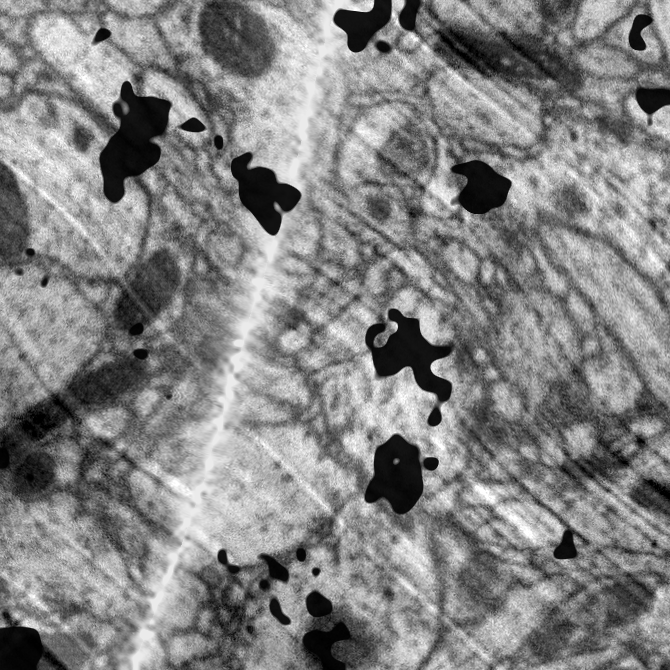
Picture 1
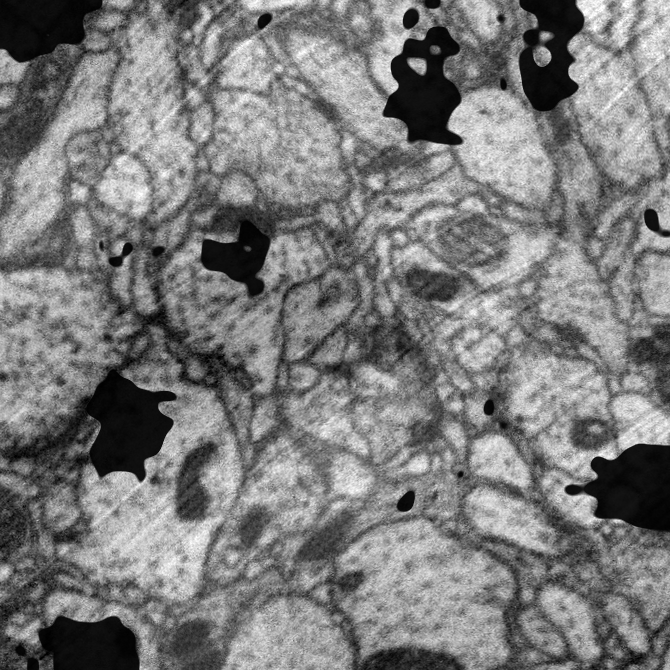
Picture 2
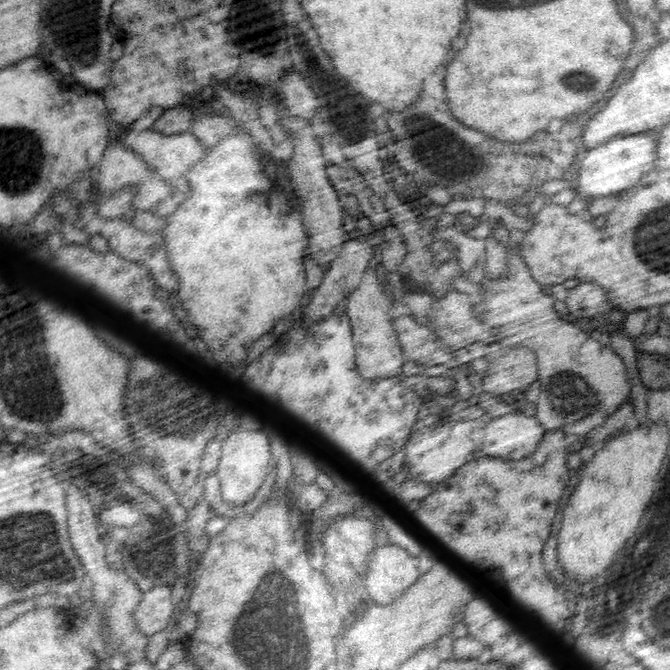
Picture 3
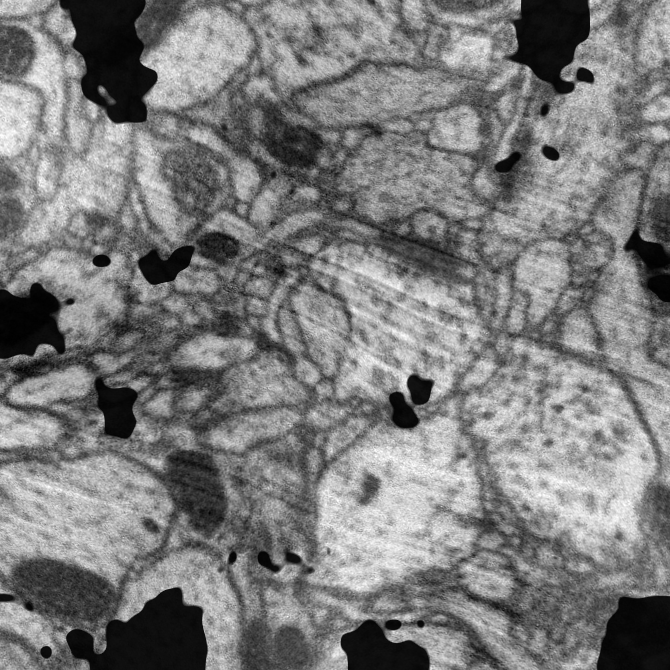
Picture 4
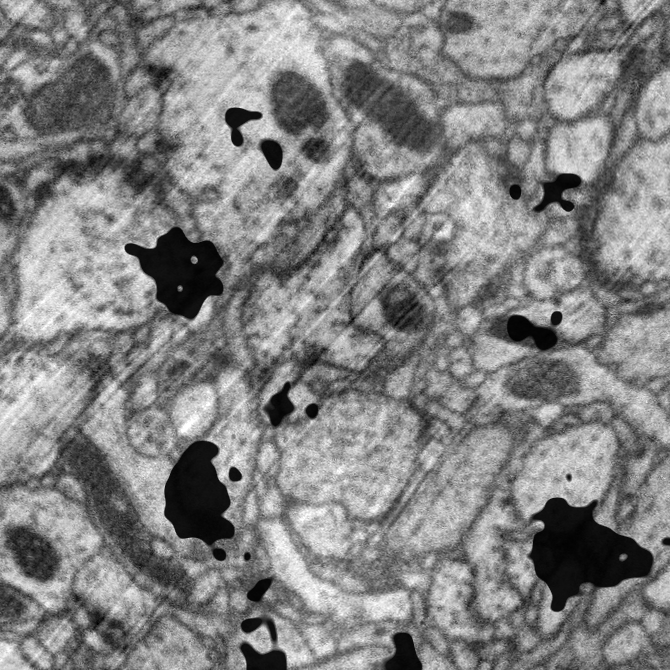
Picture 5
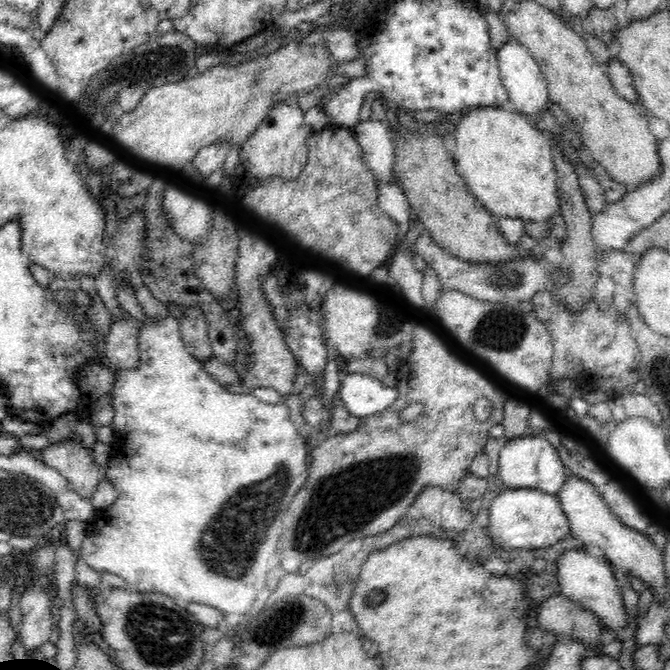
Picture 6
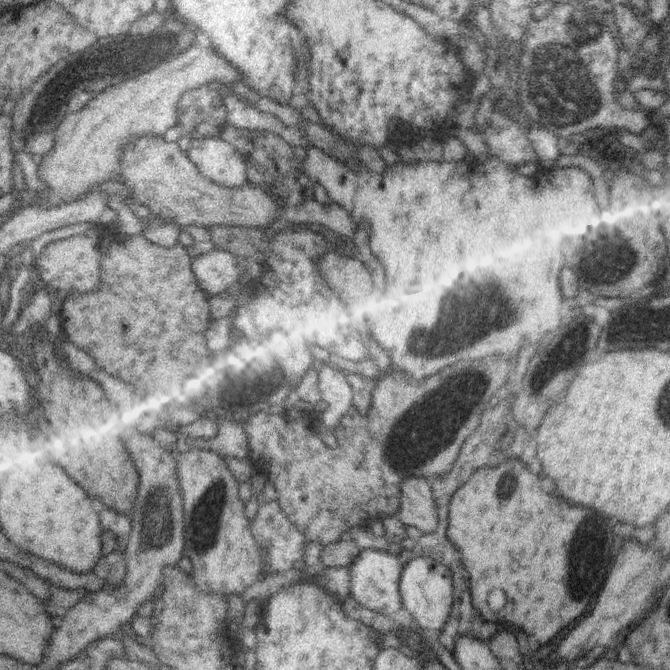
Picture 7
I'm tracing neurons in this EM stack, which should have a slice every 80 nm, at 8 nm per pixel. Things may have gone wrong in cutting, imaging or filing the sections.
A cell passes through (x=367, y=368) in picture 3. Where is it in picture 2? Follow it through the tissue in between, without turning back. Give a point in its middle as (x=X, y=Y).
(x=311, y=311)

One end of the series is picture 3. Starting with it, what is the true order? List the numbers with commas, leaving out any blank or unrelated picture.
3, 1, 4, 2, 5, 7, 6

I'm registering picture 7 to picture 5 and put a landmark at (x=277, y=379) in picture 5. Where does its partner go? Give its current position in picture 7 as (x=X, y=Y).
(x=236, y=247)

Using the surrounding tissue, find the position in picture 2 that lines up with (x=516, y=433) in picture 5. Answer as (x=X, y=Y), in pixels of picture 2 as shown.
(x=444, y=179)

